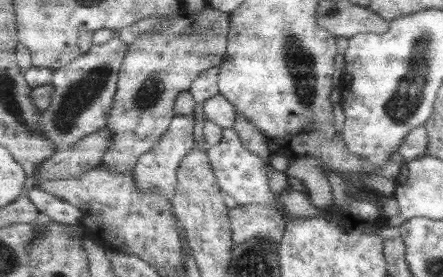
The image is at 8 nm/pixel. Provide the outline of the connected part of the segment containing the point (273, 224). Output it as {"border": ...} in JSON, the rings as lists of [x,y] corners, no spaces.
{"border":[[[270,204],[236,205],[234,207],[229,207],[228,217],[233,243],[244,243],[249,239],[253,239],[253,237],[267,237],[267,239],[258,240],[273,239],[276,243],[277,252],[277,248],[279,247],[279,243],[281,242],[285,230],[286,218],[276,206],[272,207]]]}

